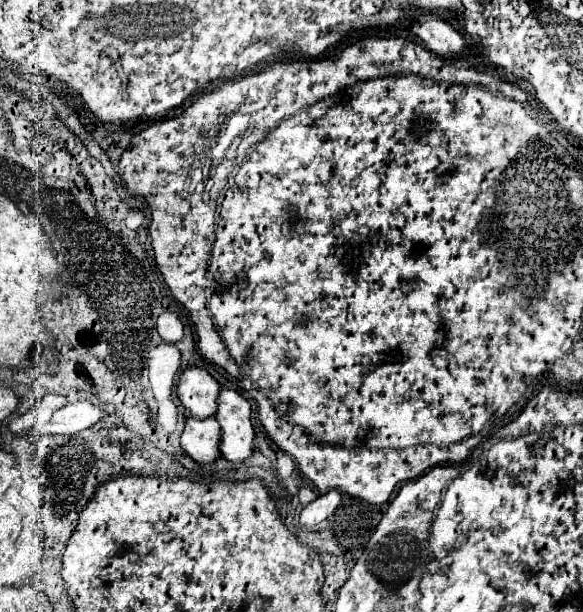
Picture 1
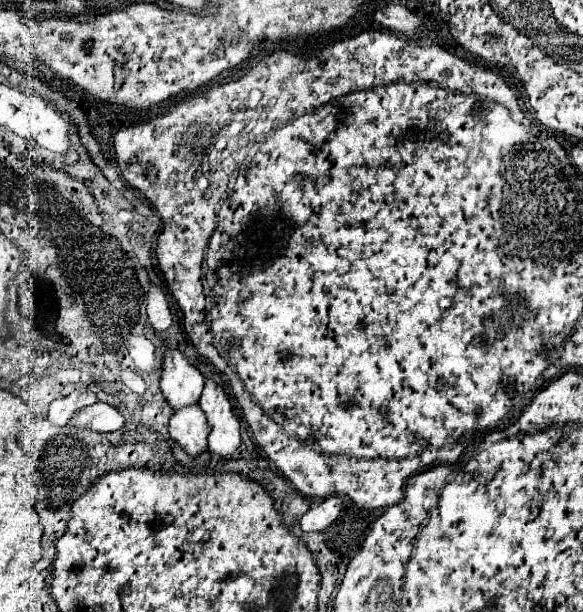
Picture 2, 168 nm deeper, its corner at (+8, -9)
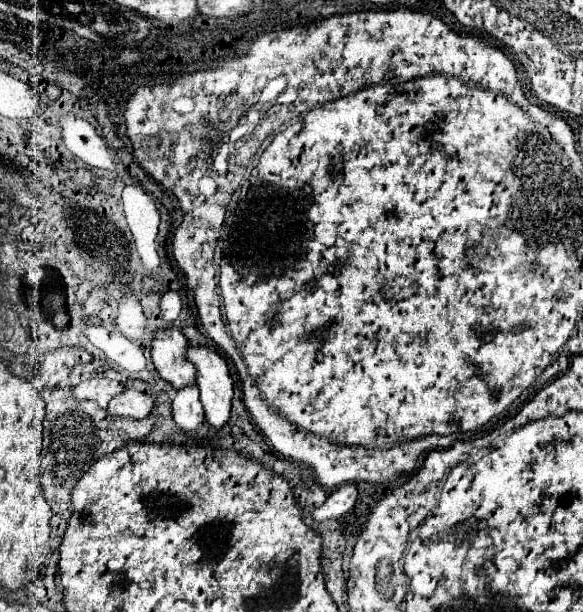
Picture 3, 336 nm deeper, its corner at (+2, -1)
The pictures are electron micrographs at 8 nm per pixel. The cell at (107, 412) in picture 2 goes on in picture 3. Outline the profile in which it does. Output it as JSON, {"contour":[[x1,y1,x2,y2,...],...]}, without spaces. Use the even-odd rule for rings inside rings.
{"contour":[[126,390,122,392,122,396,114,396,114,400,110,400,106,412,114,414,114,416,128,416,128,418,144,418,150,414,154,402,148,394,138,392,138,390]]}

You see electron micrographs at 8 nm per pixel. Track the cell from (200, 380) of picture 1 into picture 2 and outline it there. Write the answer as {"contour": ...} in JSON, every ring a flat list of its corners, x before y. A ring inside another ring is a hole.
{"contour":[[166,350,162,360,160,390,168,404,176,408,198,404,204,376,186,360,180,350]]}

